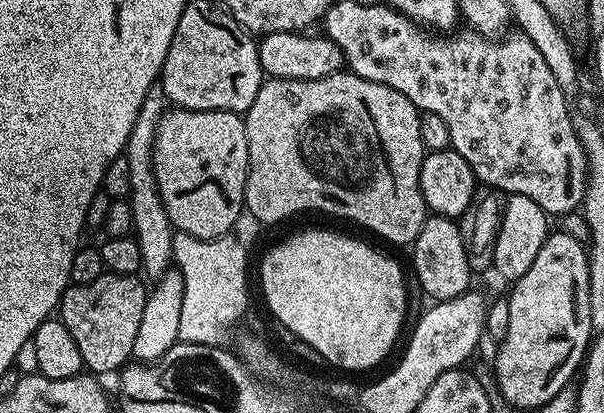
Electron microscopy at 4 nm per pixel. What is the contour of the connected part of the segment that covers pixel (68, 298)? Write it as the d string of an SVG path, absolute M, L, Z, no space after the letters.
M105 273L90 285L69 285L60 299L58 317L70 329L70 337L78 344L84 367L89 372L119 372L132 359L134 337L142 322L142 309L146 309L148 291L136 275Z

